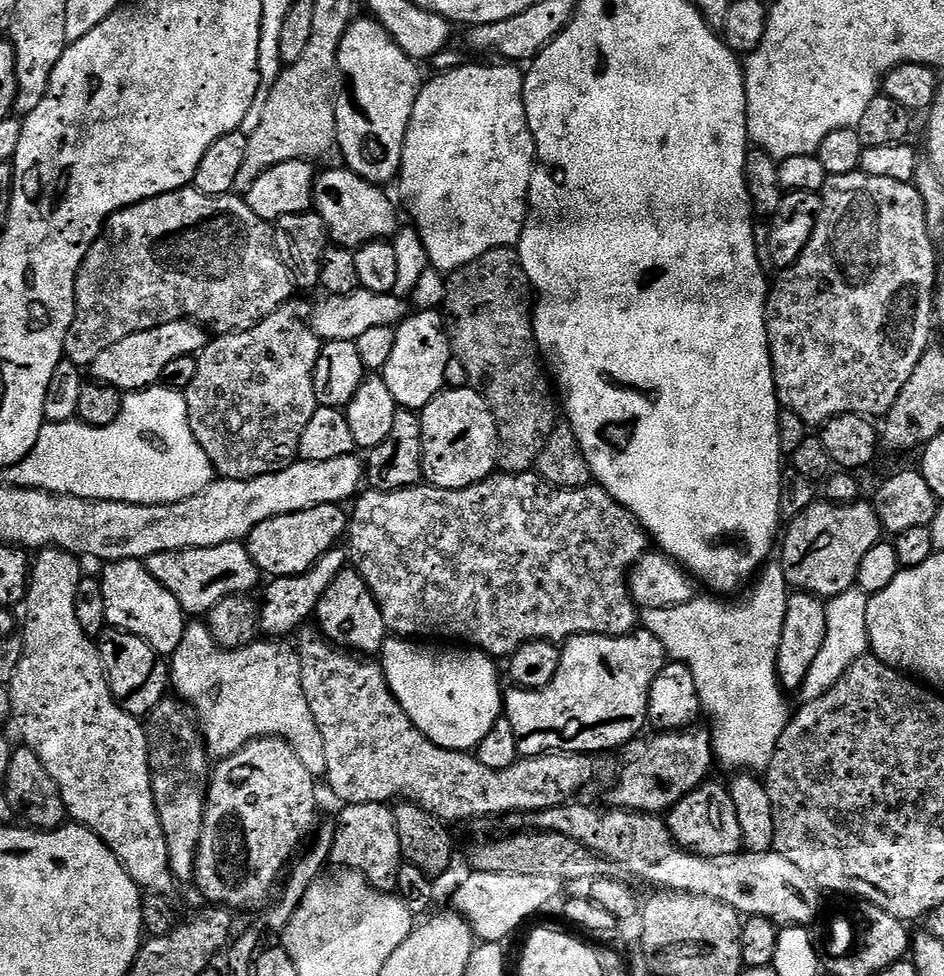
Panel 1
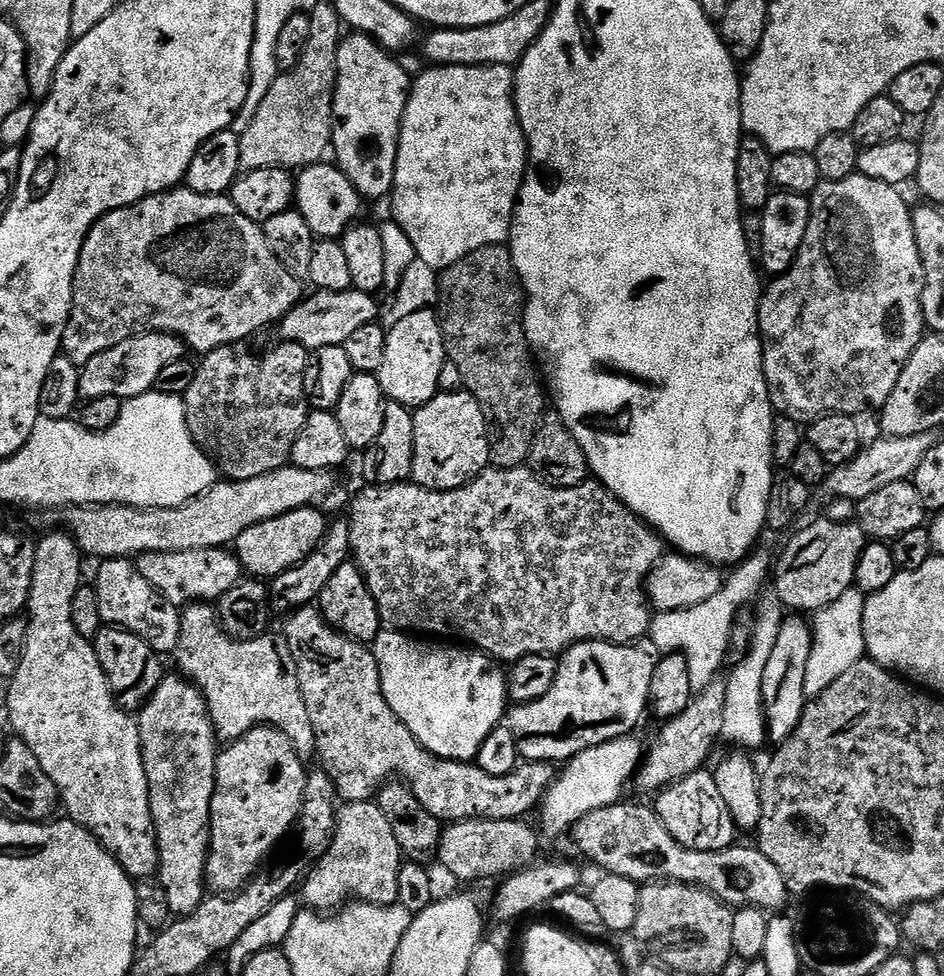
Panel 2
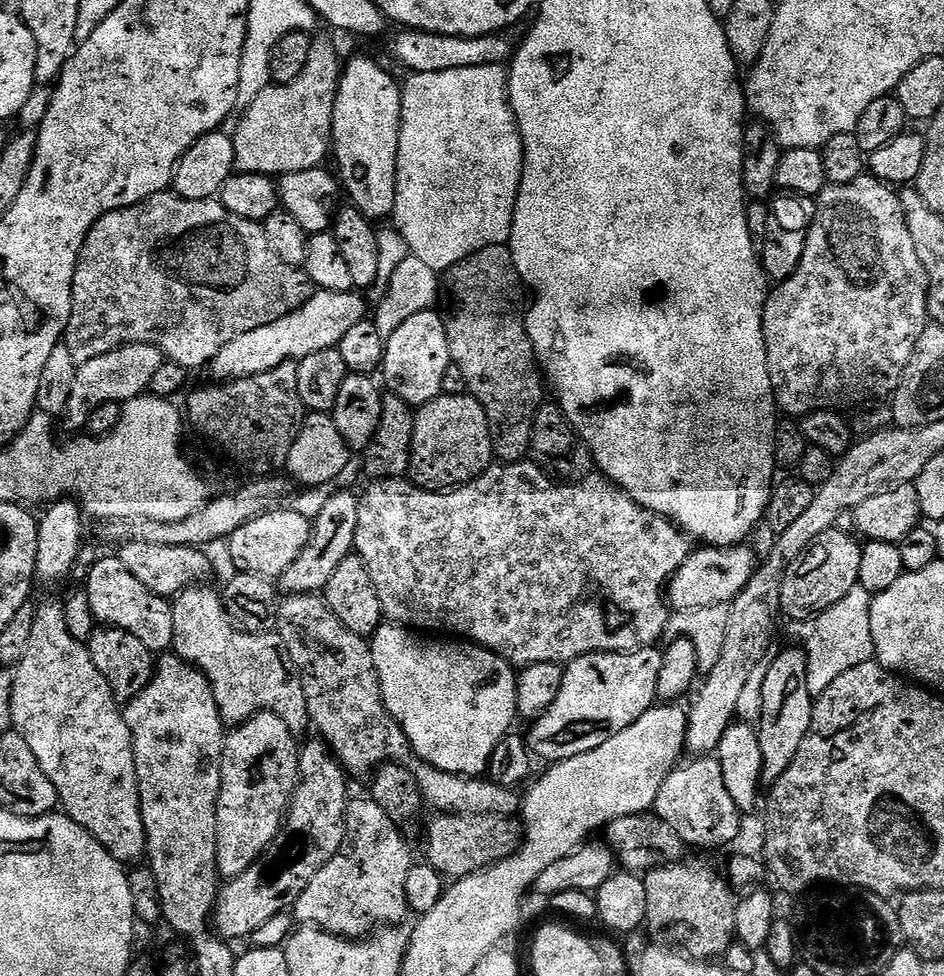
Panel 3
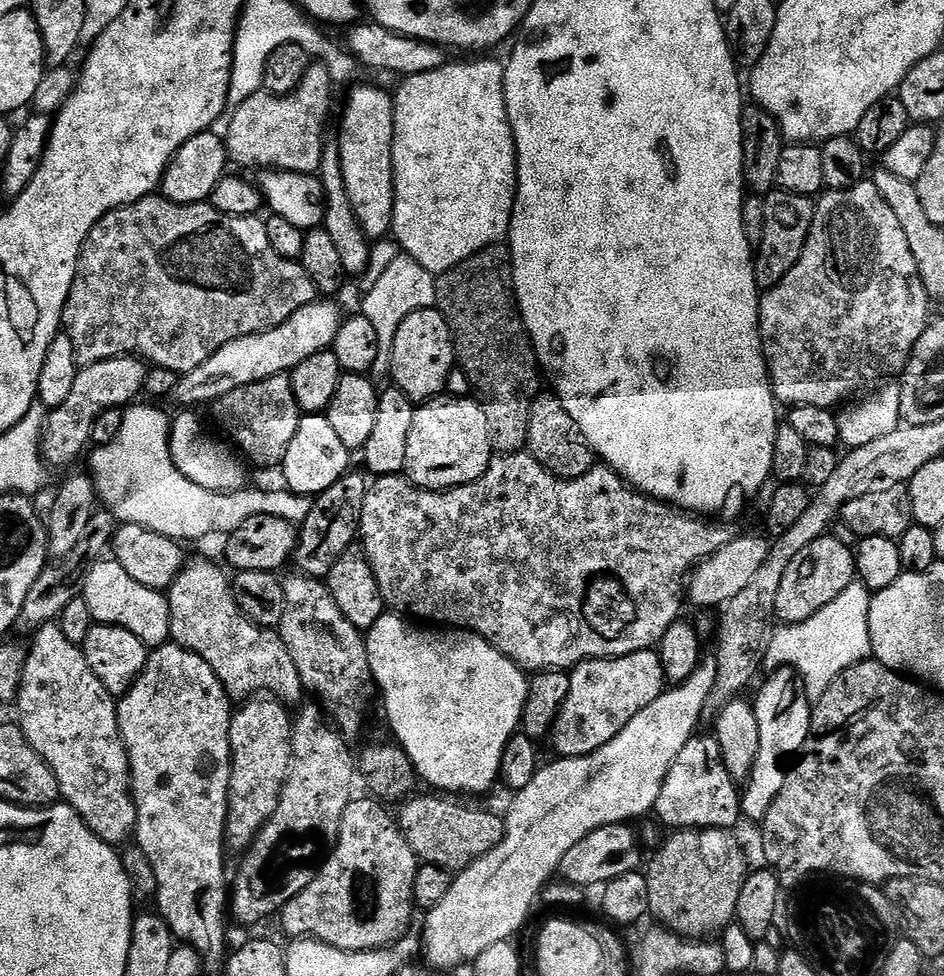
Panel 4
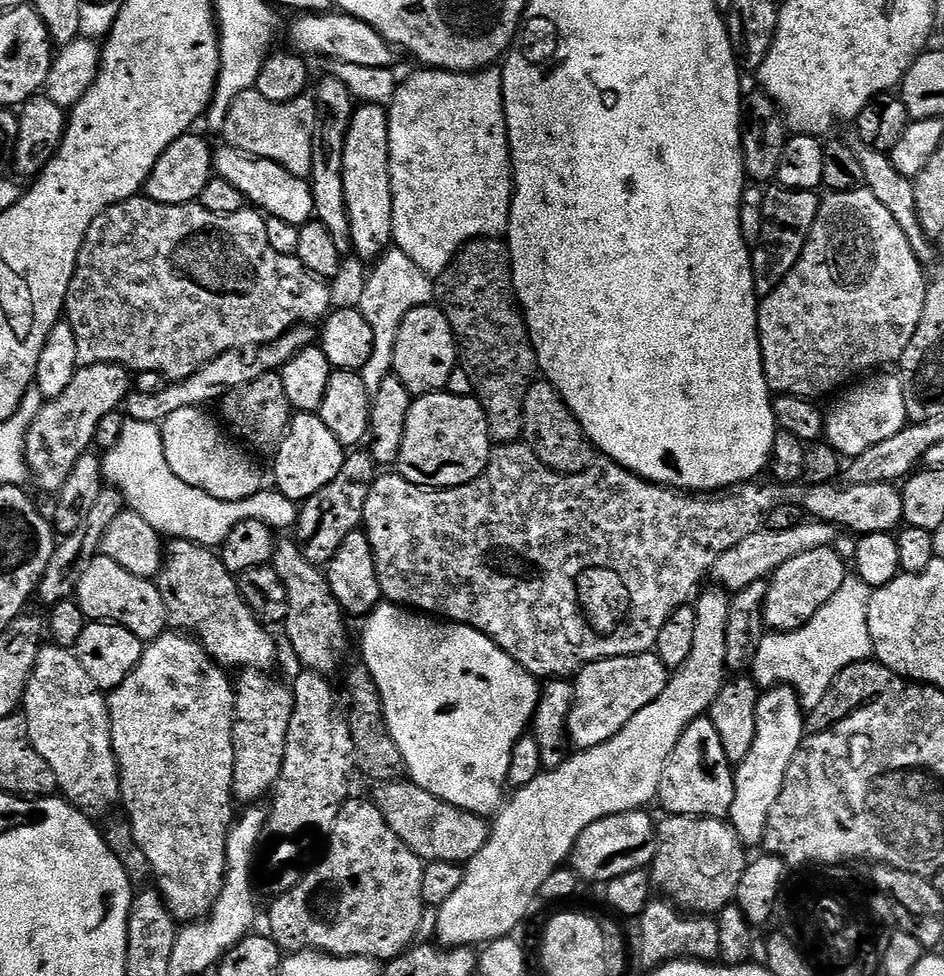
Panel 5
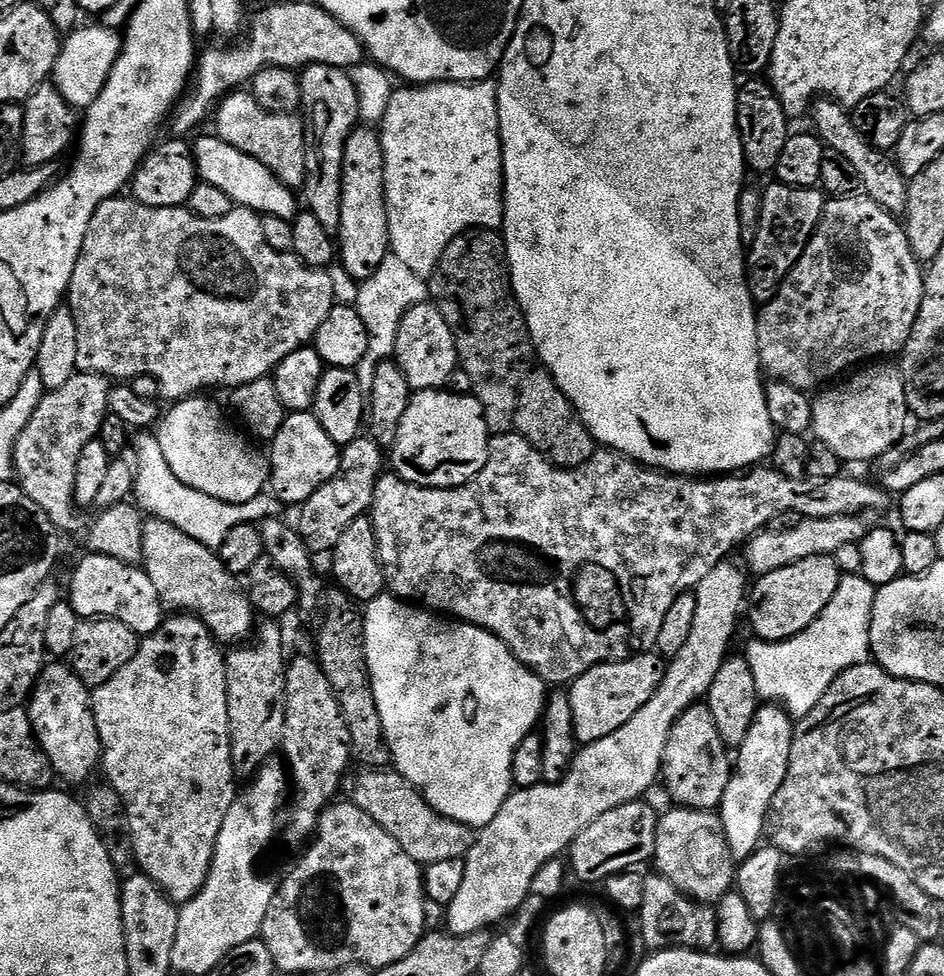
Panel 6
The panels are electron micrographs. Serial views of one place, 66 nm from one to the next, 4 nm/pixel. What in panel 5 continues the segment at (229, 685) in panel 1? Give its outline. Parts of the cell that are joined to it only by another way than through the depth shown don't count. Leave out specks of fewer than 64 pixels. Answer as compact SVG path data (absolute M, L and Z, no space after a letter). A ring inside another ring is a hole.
M173 539L167 545L164 566L158 577L162 602L166 606L168 623L173 629L194 634L213 660L225 670L272 670L276 664L276 640L269 629L253 614L240 593L240 581L220 561L213 549L194 540Z

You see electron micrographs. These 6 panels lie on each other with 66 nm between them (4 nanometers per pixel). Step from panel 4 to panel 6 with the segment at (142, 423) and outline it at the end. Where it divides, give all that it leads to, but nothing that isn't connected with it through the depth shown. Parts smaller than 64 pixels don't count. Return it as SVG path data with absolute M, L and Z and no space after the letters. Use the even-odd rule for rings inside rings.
M140 434L137 436L140 437L137 440L135 437L134 452L136 448L139 507L149 517L170 522L175 528L182 530L182 534L190 534L190 538L202 542L208 548L220 549L226 534L230 534L230 530L234 530L234 526L263 522L281 511L280 501L271 494L261 494L245 504L227 504L218 502L218 498L210 498L198 490L178 482L174 470L170 470L170 466L166 466L166 454L162 454L162 446L157 442L155 435Z

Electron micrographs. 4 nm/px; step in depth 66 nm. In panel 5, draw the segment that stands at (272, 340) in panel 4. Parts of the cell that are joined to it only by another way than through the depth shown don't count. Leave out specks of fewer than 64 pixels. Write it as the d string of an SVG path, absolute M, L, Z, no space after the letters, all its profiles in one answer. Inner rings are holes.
M297 326L288 331L285 336L278 337L274 343L263 345L257 352L244 350L222 354L206 366L199 368L197 372L187 373L183 378L177 379L180 380L177 384L165 383L164 389L158 394L142 394L133 390L124 400L123 411L128 420L161 425L166 418L170 418L170 414L174 414L178 410L208 406L211 400L216 402L221 399L222 390L237 388L246 382L257 380L263 372L275 372L283 368L287 360L294 358L296 353L313 343L314 332L311 332L312 330L308 326Z

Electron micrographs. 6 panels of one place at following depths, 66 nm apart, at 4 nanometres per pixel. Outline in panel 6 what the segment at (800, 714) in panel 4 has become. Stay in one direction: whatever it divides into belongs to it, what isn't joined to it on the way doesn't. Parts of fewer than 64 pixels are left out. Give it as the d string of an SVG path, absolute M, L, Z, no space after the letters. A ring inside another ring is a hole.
M775 702L765 703L756 709L756 717L750 726L750 734L746 734L746 742L738 746L737 754L734 756L734 771L730 782L726 786L726 794L720 799L718 815L724 824L726 840L732 851L732 857L738 862L745 860L756 849L761 847L764 836L764 823L769 823L772 803L786 778L786 770L790 766L790 746L792 745L792 734L794 731L793 717L788 715L785 708Z

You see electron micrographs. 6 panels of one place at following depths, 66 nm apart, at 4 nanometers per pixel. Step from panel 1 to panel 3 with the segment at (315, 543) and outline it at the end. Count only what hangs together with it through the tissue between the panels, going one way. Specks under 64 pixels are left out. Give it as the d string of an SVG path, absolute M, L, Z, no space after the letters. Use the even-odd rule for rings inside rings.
M290 506L278 508L250 518L250 522L238 526L238 530L234 530L234 534L227 537L228 556L232 559L233 569L236 572L249 572L278 578L283 572L290 570L298 554L302 554L302 546L310 542L312 521L295 512Z

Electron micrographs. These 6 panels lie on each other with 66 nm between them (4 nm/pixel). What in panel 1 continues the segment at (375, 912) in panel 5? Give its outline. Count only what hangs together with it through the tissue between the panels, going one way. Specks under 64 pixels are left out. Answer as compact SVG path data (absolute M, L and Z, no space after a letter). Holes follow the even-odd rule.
M345 804L339 809L336 820L337 836L334 838L331 863L344 870L361 872L379 892L395 893L402 863L395 811L386 804Z

